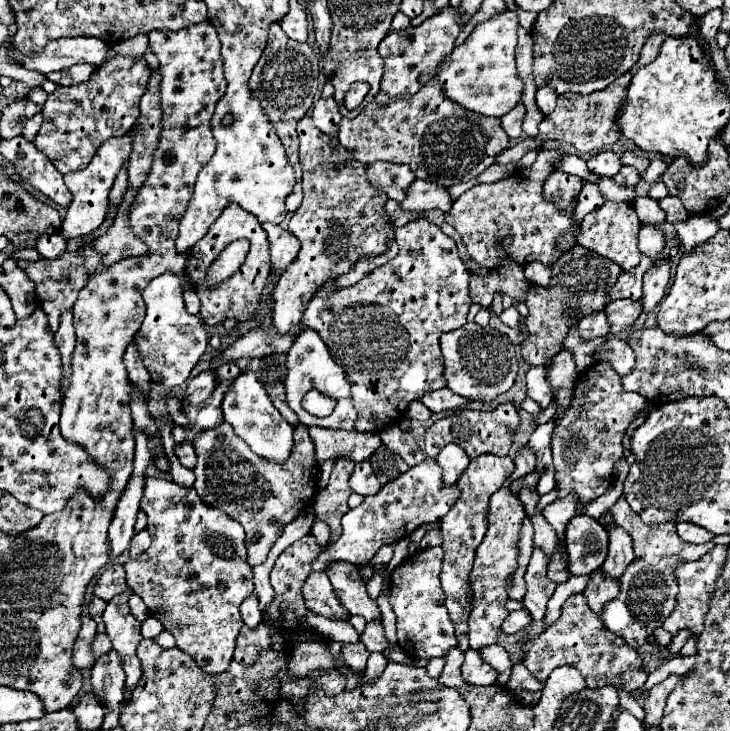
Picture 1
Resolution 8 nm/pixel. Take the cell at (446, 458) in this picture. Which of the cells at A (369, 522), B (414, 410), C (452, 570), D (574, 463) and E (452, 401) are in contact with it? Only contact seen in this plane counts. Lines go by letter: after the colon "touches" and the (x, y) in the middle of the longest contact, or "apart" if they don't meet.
A: touches (442, 473)
B: apart
C: touches (464, 472)
D: apart
E: apart

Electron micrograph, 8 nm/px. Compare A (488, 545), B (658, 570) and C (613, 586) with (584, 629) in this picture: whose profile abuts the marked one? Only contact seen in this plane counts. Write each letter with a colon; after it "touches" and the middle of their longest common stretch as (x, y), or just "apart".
A: apart
B: touches (615, 633)
C: touches (589, 605)

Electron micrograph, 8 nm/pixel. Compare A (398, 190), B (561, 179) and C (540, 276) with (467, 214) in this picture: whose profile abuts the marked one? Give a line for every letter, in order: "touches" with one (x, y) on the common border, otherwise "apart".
A: apart
B: touches (549, 199)
C: touches (538, 260)

